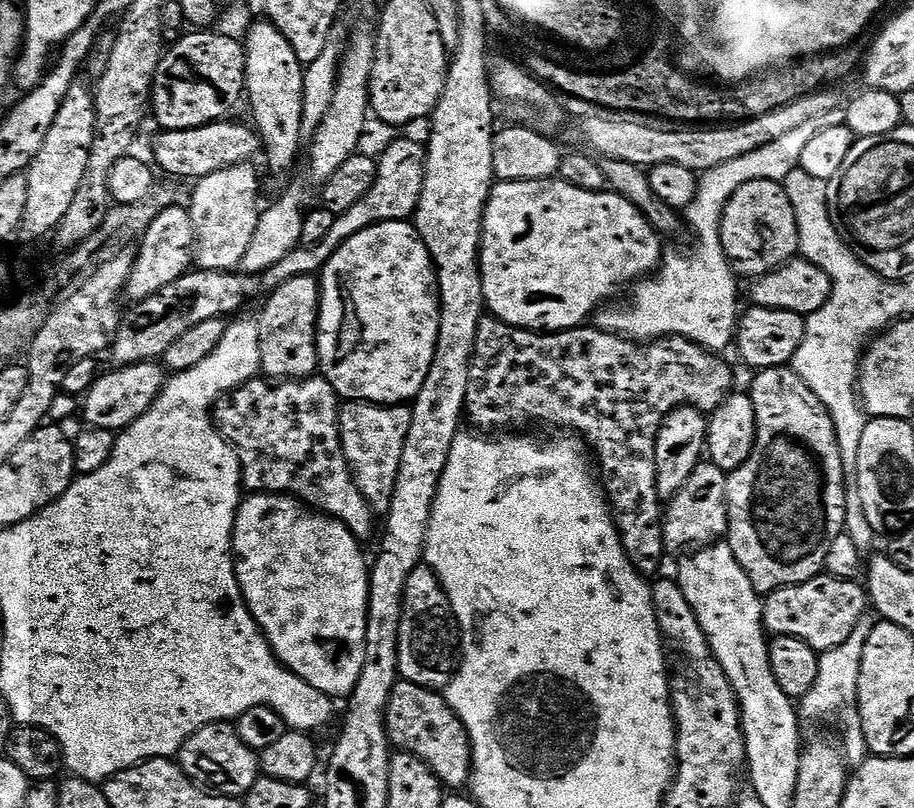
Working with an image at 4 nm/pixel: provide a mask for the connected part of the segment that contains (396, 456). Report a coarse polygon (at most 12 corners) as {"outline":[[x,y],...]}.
{"outline":[[348,402],[344,457],[365,494],[391,493],[368,468],[402,458],[408,406]]}

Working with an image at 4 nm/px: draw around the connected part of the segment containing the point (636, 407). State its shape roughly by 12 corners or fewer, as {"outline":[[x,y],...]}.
{"outline":[[488,314],[466,416],[596,444],[626,554],[666,544],[656,439],[732,372],[683,338]]}

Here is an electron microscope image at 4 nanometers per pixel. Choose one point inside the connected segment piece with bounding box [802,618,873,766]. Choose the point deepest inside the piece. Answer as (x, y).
(834, 694)

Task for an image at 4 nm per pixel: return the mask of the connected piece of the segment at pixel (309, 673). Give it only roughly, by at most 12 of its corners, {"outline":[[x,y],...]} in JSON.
{"outline":[[287,494],[241,499],[232,559],[277,660],[351,697],[361,541]]}

